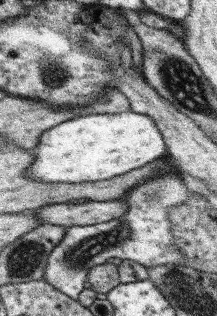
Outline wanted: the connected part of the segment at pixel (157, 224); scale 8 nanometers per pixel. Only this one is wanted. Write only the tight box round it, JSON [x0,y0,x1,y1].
[42,175,190,299]

